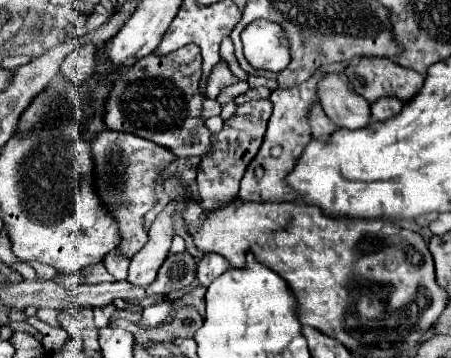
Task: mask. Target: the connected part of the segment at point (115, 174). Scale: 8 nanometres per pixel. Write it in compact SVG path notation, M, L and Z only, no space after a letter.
M105 129L105 133L101 133L97 141L93 141L91 149L93 149L93 165L95 165L93 169L95 193L103 209L119 223L121 243L117 247L121 255L131 259L147 241L143 217L157 203L157 197L155 197L157 179L161 177L161 171L177 157L173 155L171 149L163 145L151 143L131 133L117 133L111 129Z

